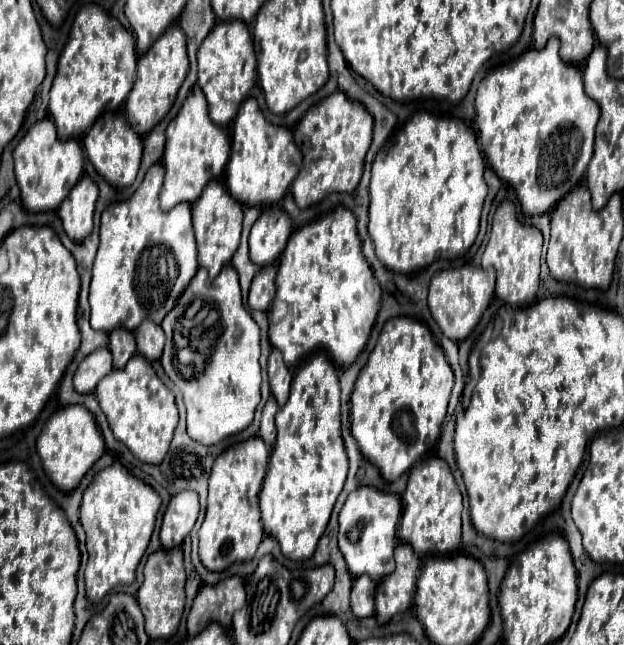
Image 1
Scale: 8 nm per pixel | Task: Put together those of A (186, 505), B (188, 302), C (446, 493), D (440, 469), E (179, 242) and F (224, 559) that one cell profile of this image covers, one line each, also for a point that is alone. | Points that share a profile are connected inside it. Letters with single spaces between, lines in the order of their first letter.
A
B
C D
E
F

